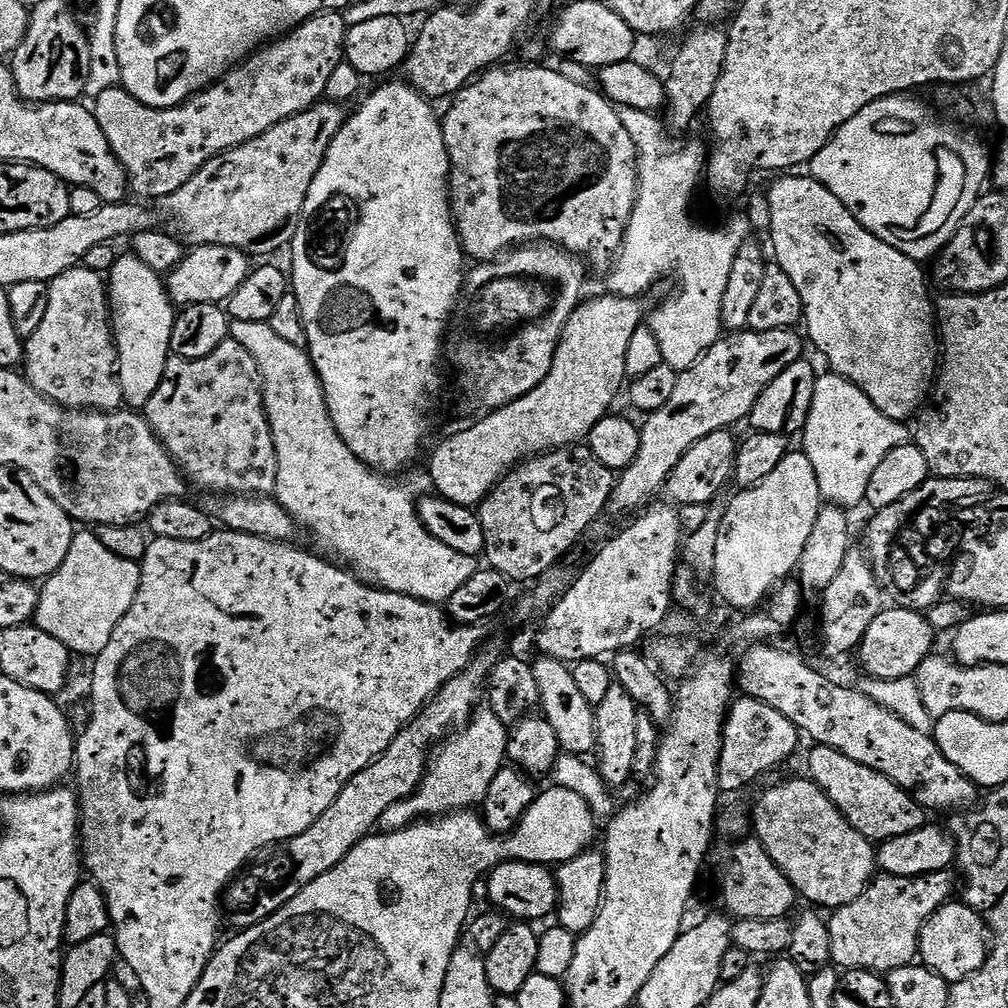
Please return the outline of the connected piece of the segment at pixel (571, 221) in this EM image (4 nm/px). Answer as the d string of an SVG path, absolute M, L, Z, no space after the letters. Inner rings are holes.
M493 66L483 73L479 78L467 84L462 91L457 92L452 104L448 108L448 113L443 113L442 127L444 130L444 141L448 147L448 159L450 161L450 199L452 202L452 218L456 222L456 233L460 236L460 246L464 249L469 257L472 256L476 262L492 262L501 254L507 253L513 246L523 246L533 242L547 242L550 244L559 244L561 248L571 252L573 256L592 264L596 268L607 269L613 263L613 254L619 253L624 235L626 234L626 226L630 222L630 214L636 205L636 182L638 179L638 169L636 167L636 144L630 138L630 134L626 134L626 126L622 126L622 118L619 111L614 107L612 101L607 100L595 87L587 88L586 86L578 86L578 82L570 82L570 78L562 78L562 74L558 74L555 67L536 68L540 66L528 66L532 68L504 68L508 66Z

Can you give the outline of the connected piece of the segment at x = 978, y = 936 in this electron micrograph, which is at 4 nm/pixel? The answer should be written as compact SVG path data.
M963 902L942 905L920 931L919 959L925 968L939 974L949 985L967 982L974 973L982 970L982 966L988 961L989 951L989 921Z

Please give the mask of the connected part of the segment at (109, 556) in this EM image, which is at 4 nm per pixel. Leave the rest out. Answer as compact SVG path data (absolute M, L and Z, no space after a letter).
M80 531L73 535L70 550L66 550L66 558L62 566L58 566L54 575L43 581L34 623L37 628L46 630L50 638L58 638L58 642L62 642L62 646L66 646L68 651L77 657L95 658L102 650L106 650L110 638L114 638L114 630L118 630L118 622L122 622L130 606L134 606L134 598L138 594L140 585L140 565L134 560L118 558L118 554L106 550L106 546L98 542L95 531Z

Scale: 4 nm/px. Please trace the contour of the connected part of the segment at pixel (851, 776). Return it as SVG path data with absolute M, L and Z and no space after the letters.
M818 744L809 749L807 775L858 834L873 842L883 842L924 827L926 810L906 790L890 782L890 778L878 770L870 770L870 766L862 766L862 762L854 762L854 758L846 758L846 754L830 746Z

